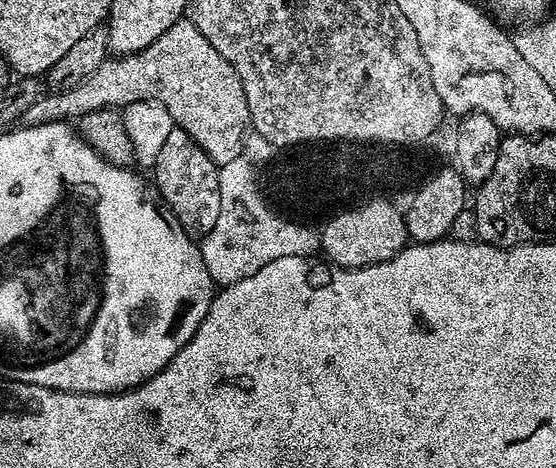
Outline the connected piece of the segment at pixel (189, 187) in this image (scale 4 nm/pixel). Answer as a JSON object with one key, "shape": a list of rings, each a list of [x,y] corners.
{"shape":[[[174,127],[164,146],[160,146],[160,158],[156,158],[152,169],[152,183],[182,229],[192,237],[207,236],[212,226],[216,226],[216,218],[220,218],[218,170],[219,165],[212,162],[212,158],[183,128]]]}

